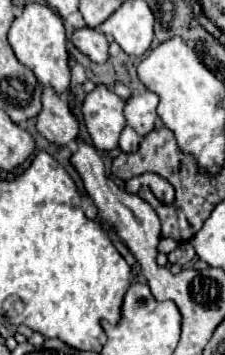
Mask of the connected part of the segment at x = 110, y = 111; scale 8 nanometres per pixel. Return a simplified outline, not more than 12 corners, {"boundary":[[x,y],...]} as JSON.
{"boundary":[[105,86],[87,94],[81,112],[93,146],[119,146],[123,100]]}

